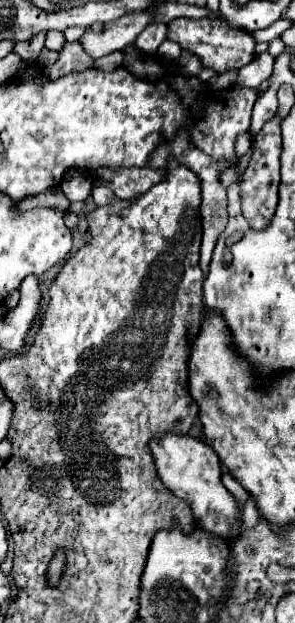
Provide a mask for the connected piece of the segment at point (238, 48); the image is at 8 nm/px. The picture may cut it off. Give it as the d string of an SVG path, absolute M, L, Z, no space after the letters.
M177 18L175 22L169 24L167 38L177 42L183 50L195 54L203 68L211 68L217 74L223 74L227 70L239 70L255 58L255 40L251 32L235 30L227 26L227 22L221 18L201 18L201 20Z

